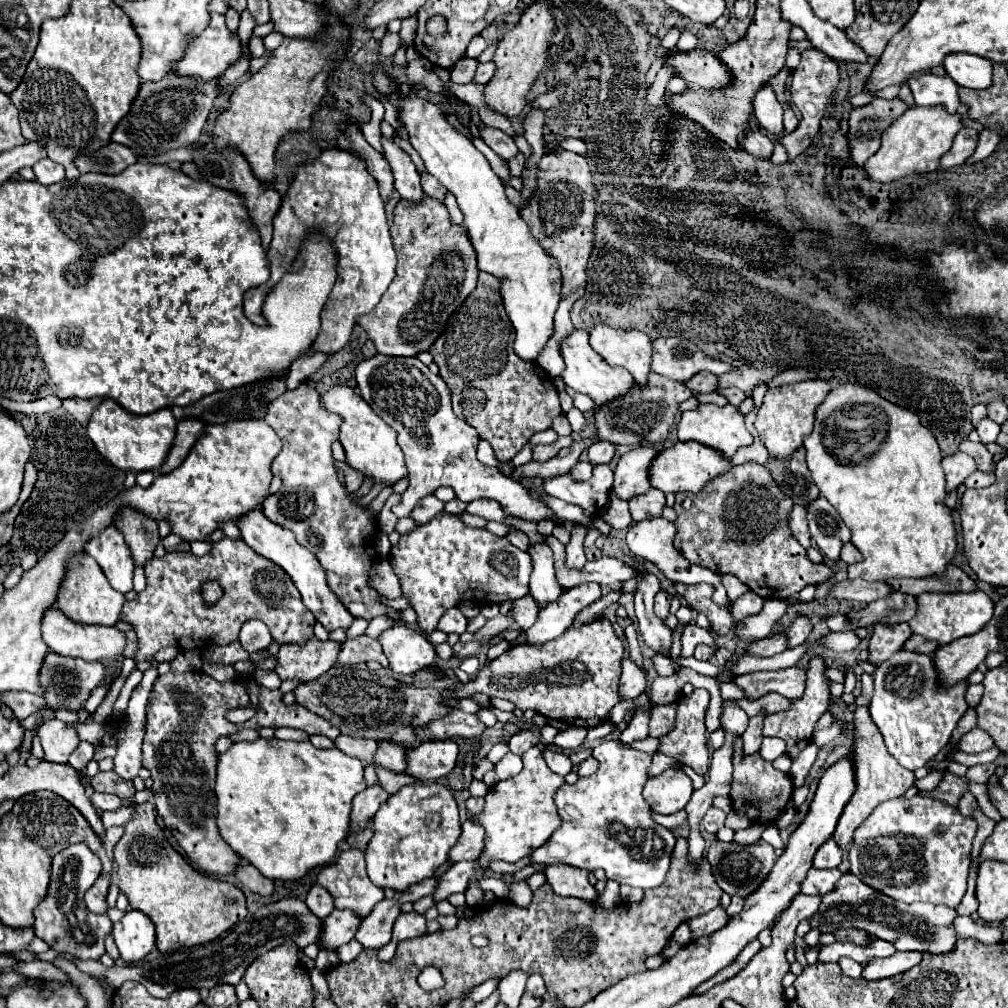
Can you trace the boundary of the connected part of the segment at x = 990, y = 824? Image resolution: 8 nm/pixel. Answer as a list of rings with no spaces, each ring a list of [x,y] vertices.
[[[977,802],[972,813],[972,818],[977,822],[978,829],[973,841],[973,848],[971,851],[971,860],[975,861],[979,855],[985,840],[991,835],[996,823],[989,819],[979,808]]]

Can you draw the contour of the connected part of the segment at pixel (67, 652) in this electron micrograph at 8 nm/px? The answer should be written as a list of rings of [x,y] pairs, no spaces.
[[[49,607],[45,611],[41,619],[41,635],[53,653],[63,655],[63,657],[81,657],[85,661],[101,661],[101,659],[115,661],[117,657],[121,657],[123,647],[125,647],[125,635],[119,629],[101,627],[101,625],[87,627],[83,623],[75,623],[67,619],[57,607]]]

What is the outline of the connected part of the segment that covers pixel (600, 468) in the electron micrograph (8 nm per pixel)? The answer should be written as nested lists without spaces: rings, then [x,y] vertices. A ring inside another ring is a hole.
[[[595,465],[593,475],[587,481],[575,481],[569,473],[543,479],[543,487],[551,497],[579,505],[587,517],[599,515],[611,493],[613,471],[609,465]]]

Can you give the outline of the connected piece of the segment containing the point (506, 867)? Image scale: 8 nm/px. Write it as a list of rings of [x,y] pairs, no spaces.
[[[527,855],[523,861],[517,861],[517,863],[493,863],[491,869],[493,869],[493,871],[499,871],[499,873],[509,873],[509,875],[513,875],[513,873],[517,873],[519,869],[527,867],[529,863],[531,863],[531,857]]]

